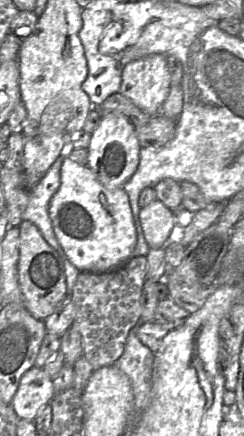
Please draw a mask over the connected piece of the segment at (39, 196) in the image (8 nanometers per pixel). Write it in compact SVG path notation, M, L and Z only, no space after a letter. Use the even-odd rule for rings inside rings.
M58 157L41 180L31 189L28 205L22 215L22 221L34 224L43 238L54 249L62 249L58 243L49 218L50 201L61 183L63 157Z

